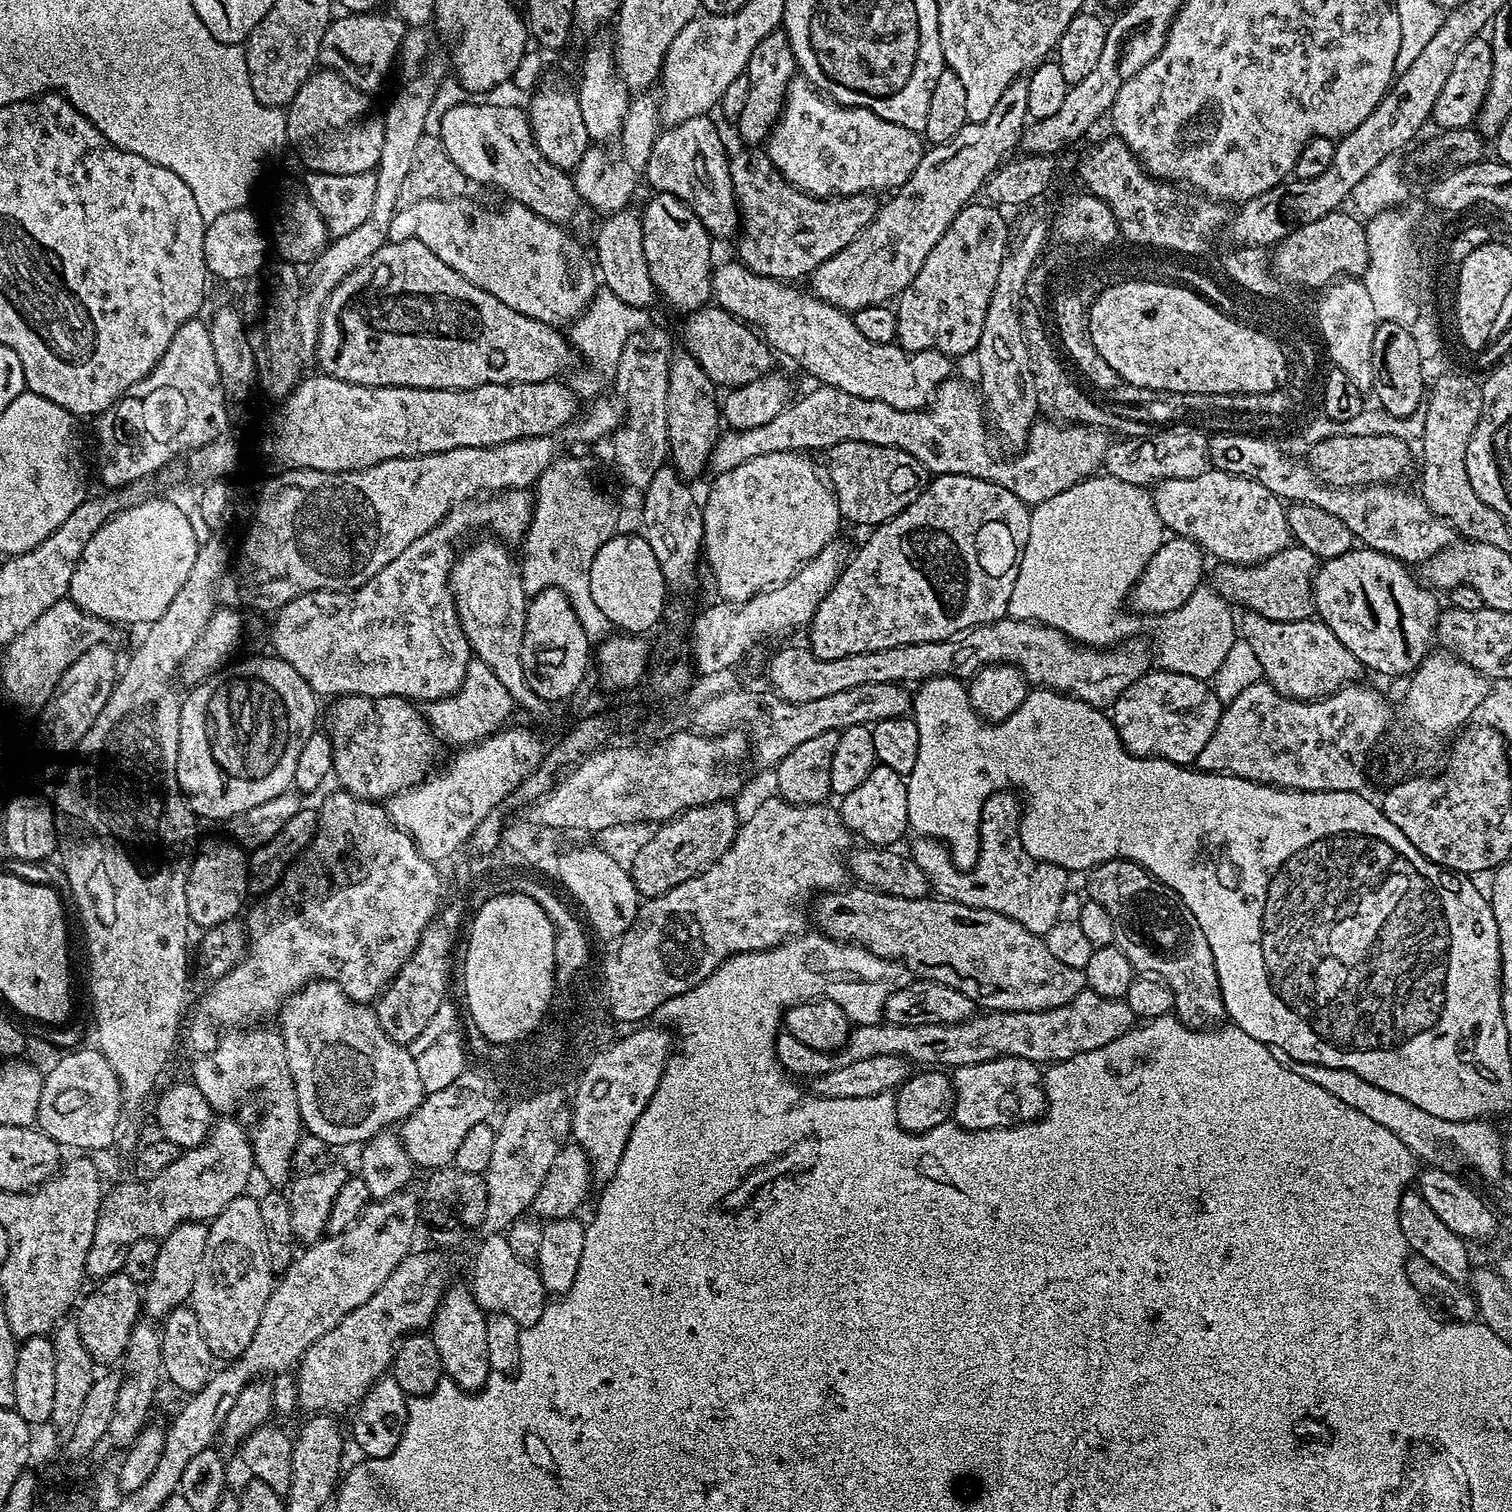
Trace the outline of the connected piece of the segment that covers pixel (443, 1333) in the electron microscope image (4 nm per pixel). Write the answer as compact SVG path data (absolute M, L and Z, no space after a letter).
M453 1283L445 1292L438 1310L434 1314L430 1325L430 1335L434 1347L438 1350L438 1358L444 1367L444 1376L453 1380L464 1392L474 1392L484 1387L487 1382L490 1369L488 1366L488 1355L486 1354L486 1313L478 1306L478 1302L472 1297L471 1287Z

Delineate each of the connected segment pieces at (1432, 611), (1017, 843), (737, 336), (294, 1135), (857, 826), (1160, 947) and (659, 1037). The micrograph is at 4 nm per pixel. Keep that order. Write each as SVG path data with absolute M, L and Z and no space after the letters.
M1353 546L1348 553L1340 554L1337 557L1323 561L1317 567L1316 577L1312 583L1312 606L1315 615L1330 630L1334 630L1334 638L1338 638L1338 642L1342 642L1342 646L1346 646L1346 650L1350 650L1350 654L1354 654L1354 658L1358 658L1358 662L1365 669L1368 668L1372 672L1377 672L1380 676L1404 676L1415 672L1416 667L1423 662L1424 659L1433 651L1434 637L1436 634L1436 619L1439 618L1442 605L1436 601L1437 593L1433 589L1425 586L1415 575L1410 573L1409 565L1403 564L1401 560L1396 560L1393 556L1387 556L1381 552L1375 552L1372 548L1363 546Z
M1015 791L996 792L984 801L980 815L980 853L972 868L965 870L956 865L943 846L920 848L914 852L914 858L922 866L922 874L926 874L929 889L939 899L997 912L1044 938L1062 919L1060 911L1064 908L1070 873L1062 866L1026 854L1020 837L1021 815L1022 800Z
M705 306L689 312L684 320L686 352L697 360L698 366L718 388L737 388L773 371L774 353L767 343L744 321L732 316L725 308Z
M272 1026L225 1031L215 1041L216 1049L193 1066L190 1080L202 1090L202 1098L210 1102L213 1113L236 1114L243 1104L256 1104L256 1121L252 1128L250 1124L252 1163L255 1171L272 1183L269 1185L284 1186L294 1172L292 1155L300 1144L302 1125L284 1039L275 1027L268 1027Z
M877 763L865 780L850 794L846 794L838 804L840 821L848 827L853 837L860 836L868 846L896 846L903 838L904 831L909 831L908 811L906 810L906 790L908 781L899 776L890 766Z
M1107 860L1097 864L1087 873L1087 899L1106 906L1110 919L1114 921L1114 943L1117 948L1130 958L1130 966L1143 970L1170 986L1174 994L1174 1014L1187 1028L1212 1030L1225 1019L1222 990L1218 982L1218 970L1214 962L1214 954L1210 950L1210 942L1206 942L1206 934L1202 934L1202 926L1198 926L1198 918L1190 914L1184 900L1172 888L1168 888L1132 860Z
M636 1026L631 1029L632 1032L629 1036L622 1035L619 1038L614 1039L612 1043L609 1043L607 1046L601 1047L596 1053L597 1056L589 1062L588 1065L584 1068L584 1073L580 1076L580 1081L576 1084L576 1100L571 1101L572 1105L572 1130L570 1133L571 1139L575 1143L580 1145L580 1149L585 1152L588 1156L588 1167L590 1169L590 1176L593 1181L600 1180L599 1182L606 1182L610 1178L614 1178L614 1174L618 1170L618 1162L622 1162L622 1154L626 1150L626 1142L630 1138L630 1134L634 1130L634 1122L638 1122L638 1118L642 1114L642 1110L646 1110L646 1106L650 1102L650 1098L654 1094L654 1090L658 1090L658 1082L662 1078L664 1073L664 1067L668 1061L668 1057L674 1048L674 1040L671 1040L667 1036L665 1029L660 1026L655 1026L656 1028L644 1028L648 1026Z

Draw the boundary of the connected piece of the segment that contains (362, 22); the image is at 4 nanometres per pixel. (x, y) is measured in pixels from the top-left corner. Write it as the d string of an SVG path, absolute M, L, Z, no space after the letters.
M379 11L340 14L322 34L319 63L329 72L339 72L353 88L373 94L388 80L388 71L397 63L400 43L406 31L405 21L396 14L379 16Z

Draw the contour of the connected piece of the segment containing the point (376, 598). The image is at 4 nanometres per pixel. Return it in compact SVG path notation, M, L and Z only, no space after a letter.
M509 488L499 494L458 504L451 508L438 526L422 538L414 538L390 566L382 566L370 582L347 592L311 592L302 594L275 613L272 624L271 651L281 660L290 662L317 697L332 696L402 696L413 702L429 702L454 695L462 686L473 650L459 622L449 588L454 561L452 543L475 528L489 528L501 541L520 542L531 524L534 496L522 488Z

